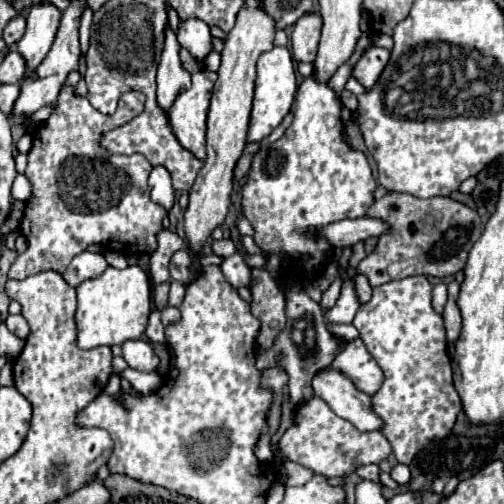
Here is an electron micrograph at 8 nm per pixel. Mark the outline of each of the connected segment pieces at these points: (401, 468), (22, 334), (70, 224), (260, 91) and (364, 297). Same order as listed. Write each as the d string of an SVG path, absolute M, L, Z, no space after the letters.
M396 465L392 471L390 471L392 479L398 483L398 485L406 485L410 481L410 469L406 465Z
M10 315L10 317L6 319L6 327L8 327L14 335L18 335L20 339L26 339L28 333L30 333L28 321L26 321L22 315Z
M64 87L60 91L56 99L56 111L34 133L32 149L28 153L26 177L32 185L32 195L26 201L24 209L24 217L30 221L30 229L26 233L28 249L16 257L8 273L10 279L26 279L28 275L36 275L48 269L62 273L72 257L86 251L86 247L90 247L92 243L98 243L108 251L124 253L126 257L134 253L152 253L156 249L156 233L162 229L162 219L166 217L166 211L150 199L148 175L152 171L152 165L146 157L116 157L100 147L102 133L132 121L132 117L140 115L142 111L144 93L140 91L128 91L126 95L122 95L118 101L118 111L114 115L102 115L100 111L96 111L88 99L74 93L74 87Z
M272 47L270 51L262 53L256 67L258 67L258 77L256 77L254 107L252 107L252 115L250 115L250 127L248 127L248 141L260 143L282 123L282 119L290 111L298 83L296 83L294 61L286 47Z
M364 275L356 277L356 295L360 297L360 303L368 303L372 297L372 287Z

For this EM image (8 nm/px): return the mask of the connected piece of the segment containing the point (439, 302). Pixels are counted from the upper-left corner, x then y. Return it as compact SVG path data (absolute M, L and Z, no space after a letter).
M438 283L438 285L434 285L434 289L432 289L432 307L436 309L436 313L440 313L442 315L442 311L444 311L444 305L446 305L446 283Z

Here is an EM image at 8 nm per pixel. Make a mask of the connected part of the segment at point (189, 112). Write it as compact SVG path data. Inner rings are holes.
M206 69L194 73L192 87L182 91L168 111L176 139L198 159L206 157L206 115L216 77L214 71Z

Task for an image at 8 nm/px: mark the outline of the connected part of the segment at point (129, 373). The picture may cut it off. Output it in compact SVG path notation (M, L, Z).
M128 367L126 371L122 371L122 377L128 379L130 385L132 385L136 391L144 393L144 395L154 393L154 391L160 387L160 383L162 383L162 377L160 377L160 375L156 377L156 371L144 373L144 371L136 371L136 369L130 369L130 367Z

